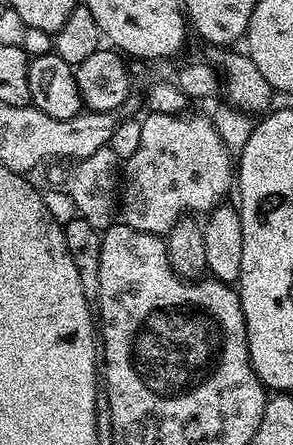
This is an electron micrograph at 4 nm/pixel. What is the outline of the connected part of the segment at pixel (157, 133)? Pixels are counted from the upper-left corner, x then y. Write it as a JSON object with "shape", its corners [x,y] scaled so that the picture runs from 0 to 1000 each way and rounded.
{"shape":[[[512,252],[491,261],[474,330],[420,362],[406,488],[461,519],[570,528],[621,488],[710,483],[778,445],[802,416],[802,362],[710,261]]]}

